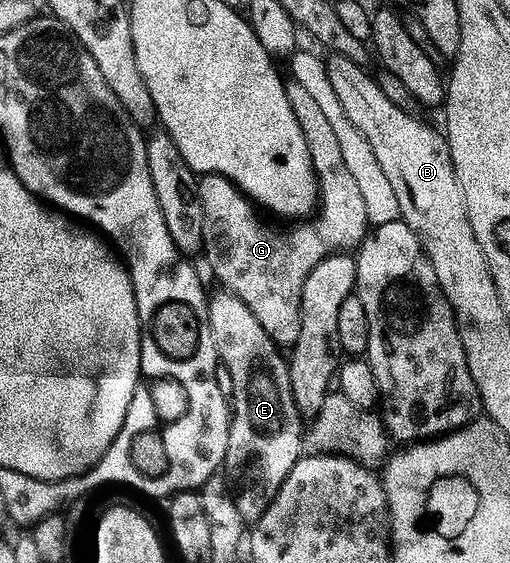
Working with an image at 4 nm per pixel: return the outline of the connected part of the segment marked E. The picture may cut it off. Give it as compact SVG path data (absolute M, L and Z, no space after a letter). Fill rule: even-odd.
M223 290L213 291L208 297L208 317L210 318L210 330L214 334L214 342L216 343L216 354L219 363L230 372L231 381L233 383L233 392L230 397L230 423L228 425L228 445L226 446L226 458L224 459L222 468L226 475L226 480L234 489L234 499L240 516L245 522L255 522L266 510L266 506L270 506L270 502L274 498L274 494L278 494L278 490L282 486L282 482L286 480L286 474L290 474L290 470L300 461L304 450L304 432L302 431L302 417L298 406L294 400L294 390L290 384L290 370L288 369L288 360L282 353L281 345L275 344L270 338L270 334L266 334L266 330L262 330L262 325L258 323L258 318L254 318L254 314L250 314L250 306L246 306L246 302L242 302L242 298L238 298L233 292L225 292Z

